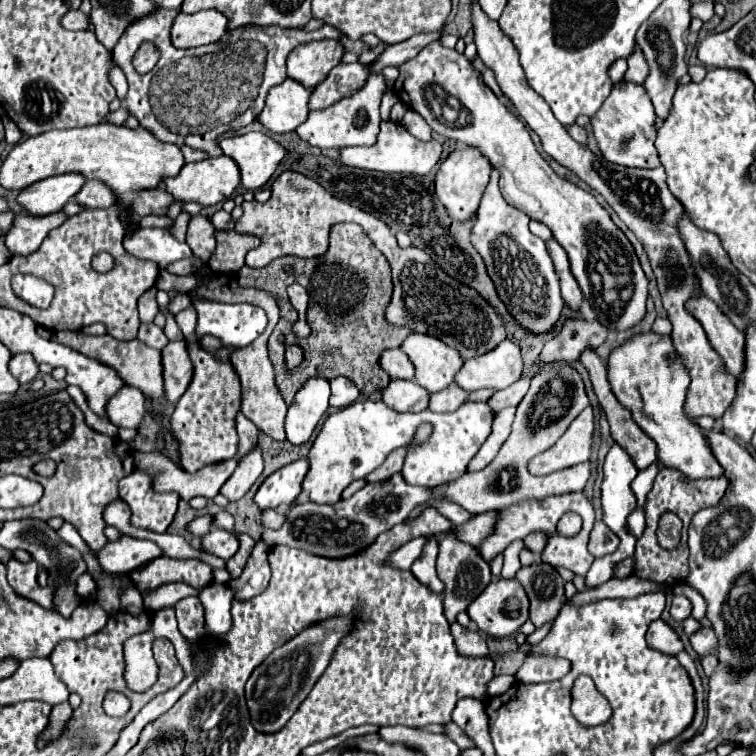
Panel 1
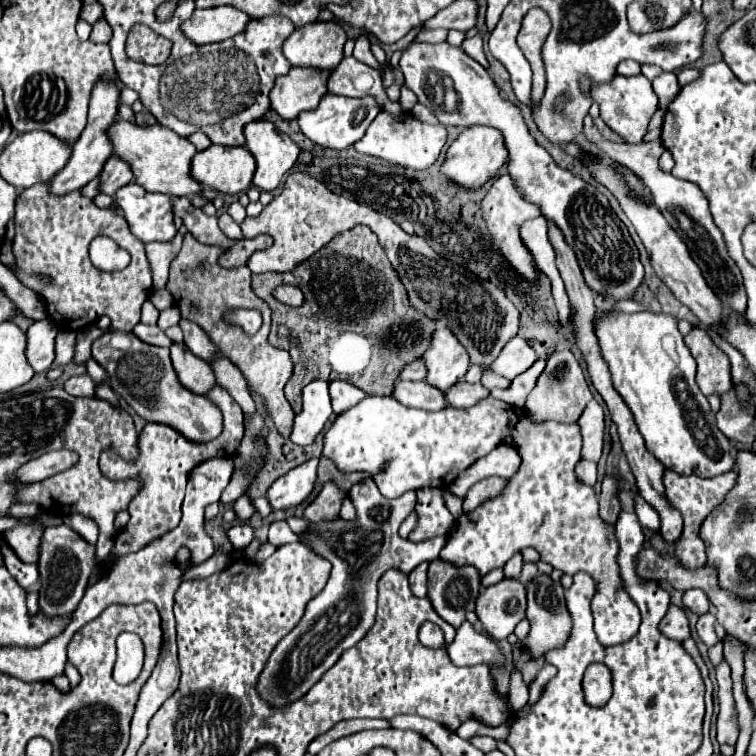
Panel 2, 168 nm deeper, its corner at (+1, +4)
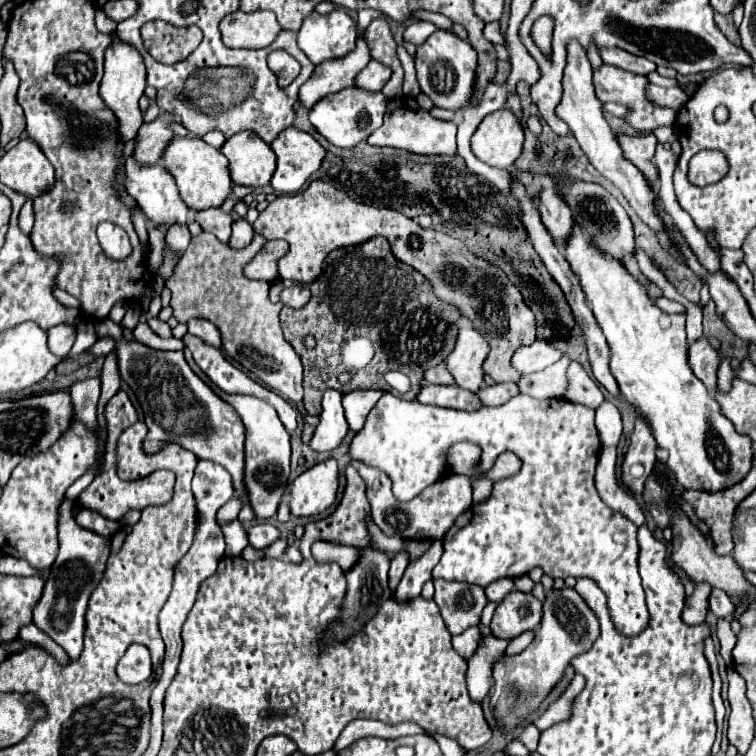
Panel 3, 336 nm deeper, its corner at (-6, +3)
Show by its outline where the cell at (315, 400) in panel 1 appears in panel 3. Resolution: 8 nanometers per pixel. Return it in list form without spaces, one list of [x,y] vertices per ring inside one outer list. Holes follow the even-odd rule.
[[[329,389],[329,393],[323,395],[323,411],[319,417],[321,417],[321,423],[315,429],[311,447],[315,451],[333,451],[341,445],[341,441],[349,431],[349,425],[341,407],[341,395],[337,391]]]

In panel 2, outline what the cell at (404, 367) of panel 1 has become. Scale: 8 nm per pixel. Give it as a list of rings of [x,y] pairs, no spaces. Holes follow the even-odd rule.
[[[422,360],[406,364],[400,372],[400,380],[424,380],[424,376],[426,376],[426,366],[422,364]]]

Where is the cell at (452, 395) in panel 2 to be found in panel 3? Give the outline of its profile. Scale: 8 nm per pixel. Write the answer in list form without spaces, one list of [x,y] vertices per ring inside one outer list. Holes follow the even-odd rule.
[[[499,383],[499,385],[493,385],[493,387],[487,387],[487,389],[479,389],[477,395],[481,397],[481,401],[485,405],[503,405],[507,403],[511,397],[519,395],[519,389],[517,389],[517,383]]]

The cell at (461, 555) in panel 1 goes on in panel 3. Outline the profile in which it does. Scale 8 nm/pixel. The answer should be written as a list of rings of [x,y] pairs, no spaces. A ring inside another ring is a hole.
[[[435,581],[435,603],[451,635],[479,625],[481,611],[487,605],[485,589],[457,581]]]

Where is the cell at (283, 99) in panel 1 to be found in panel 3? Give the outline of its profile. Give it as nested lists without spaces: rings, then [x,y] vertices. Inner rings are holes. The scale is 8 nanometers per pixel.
[[[361,31],[357,49],[353,49],[349,55],[333,61],[325,61],[315,67],[313,77],[299,89],[299,99],[305,107],[313,107],[319,99],[325,95],[337,93],[341,89],[353,87],[357,73],[371,61],[371,51],[365,41],[365,31]]]

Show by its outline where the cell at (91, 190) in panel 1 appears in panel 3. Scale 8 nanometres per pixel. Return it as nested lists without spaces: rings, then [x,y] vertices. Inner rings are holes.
[[[161,113],[153,123],[141,125],[135,141],[135,153],[133,153],[137,161],[147,165],[161,161],[163,151],[175,137],[175,133],[169,129],[169,123],[175,123],[173,113]]]

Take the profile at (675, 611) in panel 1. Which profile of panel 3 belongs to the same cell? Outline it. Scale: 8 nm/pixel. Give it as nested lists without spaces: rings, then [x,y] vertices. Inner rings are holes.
[[[713,589],[711,597],[709,597],[709,609],[719,617],[729,617],[735,611],[735,603],[731,601],[731,597],[723,591],[723,589]]]

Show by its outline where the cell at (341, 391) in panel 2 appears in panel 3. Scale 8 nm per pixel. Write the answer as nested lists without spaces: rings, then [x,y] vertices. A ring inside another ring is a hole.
[[[369,389],[369,391],[353,391],[353,393],[343,397],[345,417],[347,417],[353,433],[363,429],[369,411],[375,407],[375,403],[381,399],[381,395],[383,395],[383,391]]]

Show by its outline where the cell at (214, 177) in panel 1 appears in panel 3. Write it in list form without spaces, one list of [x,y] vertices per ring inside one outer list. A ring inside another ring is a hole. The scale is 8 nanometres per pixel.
[[[241,131],[227,139],[221,153],[229,159],[231,177],[239,185],[263,187],[271,181],[277,167],[277,157],[271,145],[253,131]]]

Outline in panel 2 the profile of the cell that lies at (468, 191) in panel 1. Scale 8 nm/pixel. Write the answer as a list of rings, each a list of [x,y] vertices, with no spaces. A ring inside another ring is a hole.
[[[474,126],[464,130],[448,148],[446,160],[442,164],[442,174],[462,186],[462,188],[482,188],[492,176],[496,176],[498,168],[506,162],[506,148],[502,144],[502,134],[496,128]]]

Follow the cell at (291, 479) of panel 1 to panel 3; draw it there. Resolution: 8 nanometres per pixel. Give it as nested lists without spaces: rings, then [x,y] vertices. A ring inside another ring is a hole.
[[[335,459],[317,463],[289,485],[291,513],[295,517],[315,517],[335,503],[339,489],[339,469]]]

